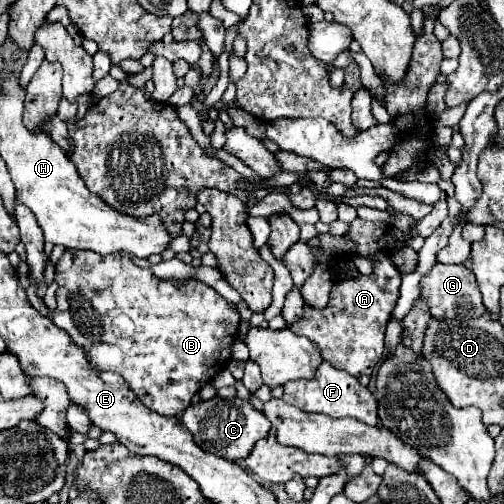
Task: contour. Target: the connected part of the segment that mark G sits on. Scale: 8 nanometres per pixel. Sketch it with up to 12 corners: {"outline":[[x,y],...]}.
{"outline":[[443,265],[423,279],[433,317],[479,317],[475,275]]}

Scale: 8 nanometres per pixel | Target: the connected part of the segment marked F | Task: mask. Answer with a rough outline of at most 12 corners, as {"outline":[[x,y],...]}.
{"outline":[[323,361],[313,379],[287,381],[283,401],[377,425],[377,401]]}

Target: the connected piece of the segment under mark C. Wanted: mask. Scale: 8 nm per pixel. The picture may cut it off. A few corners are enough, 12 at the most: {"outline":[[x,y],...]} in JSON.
{"outline":[[213,397],[181,421],[207,453],[245,459],[269,419],[249,401]]}

